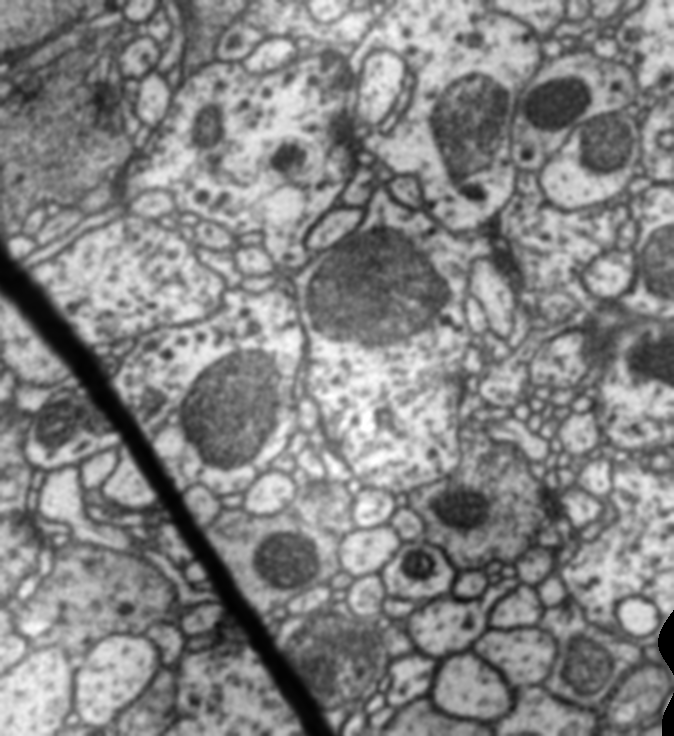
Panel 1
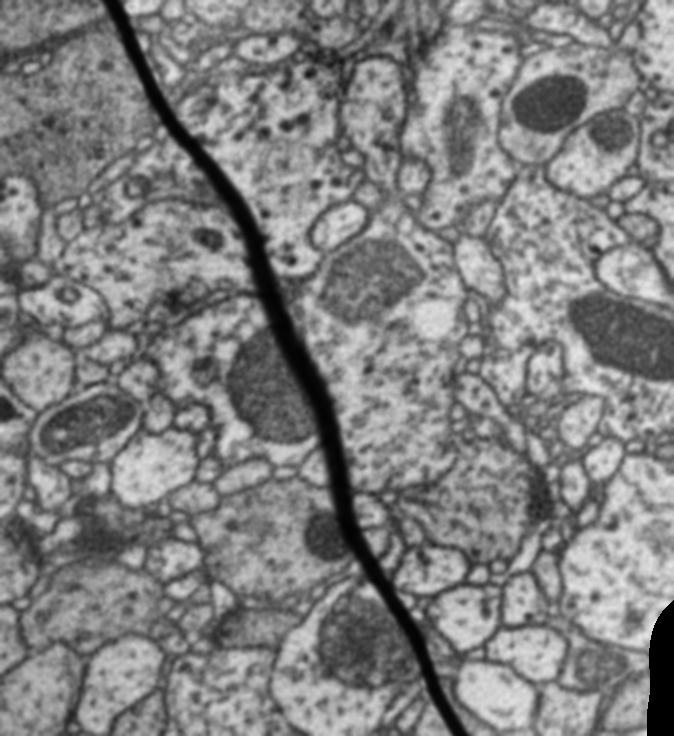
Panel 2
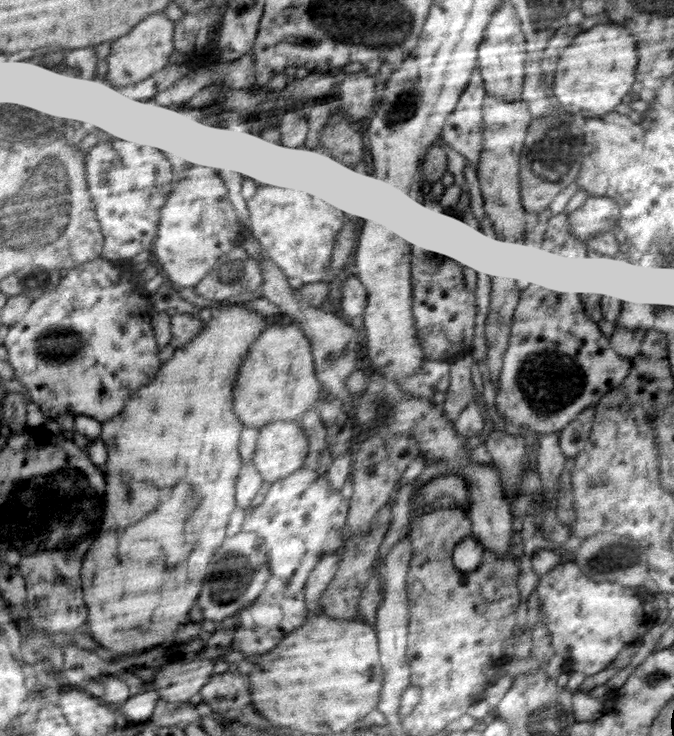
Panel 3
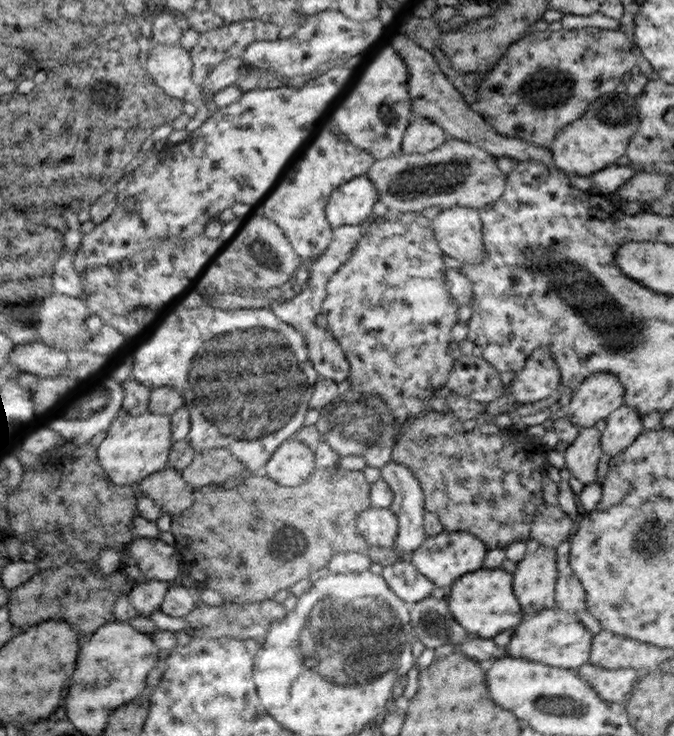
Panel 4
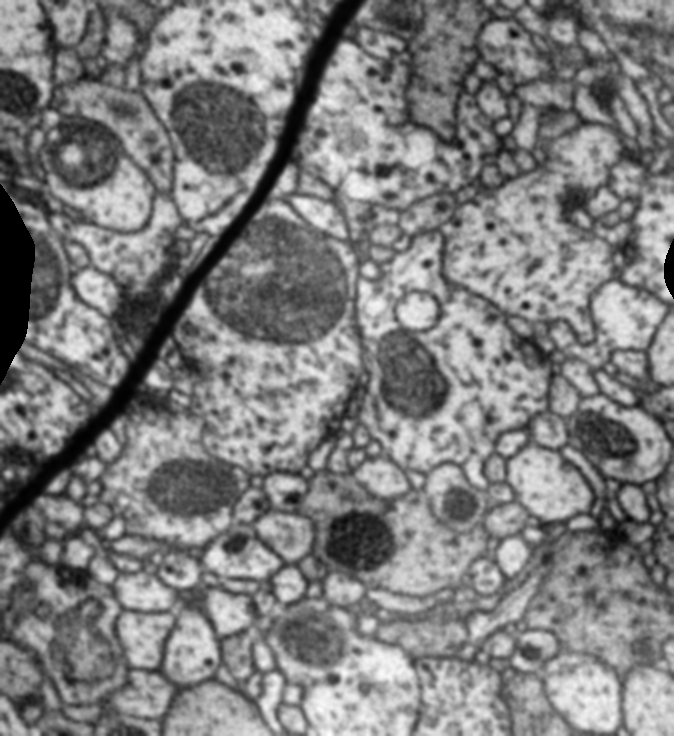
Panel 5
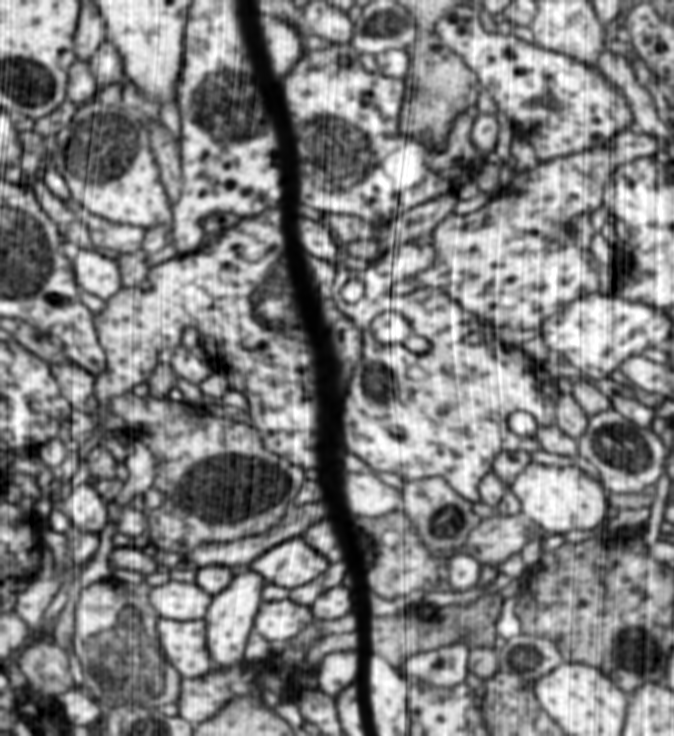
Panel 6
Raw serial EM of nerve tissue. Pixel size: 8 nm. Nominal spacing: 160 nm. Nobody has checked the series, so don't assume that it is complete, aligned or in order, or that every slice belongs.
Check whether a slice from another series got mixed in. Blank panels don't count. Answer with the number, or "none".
3

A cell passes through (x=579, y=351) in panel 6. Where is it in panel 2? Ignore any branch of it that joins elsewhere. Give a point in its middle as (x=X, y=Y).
(x=42, y=301)

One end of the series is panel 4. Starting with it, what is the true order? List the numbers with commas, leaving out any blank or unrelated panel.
4, 2, 1, 5, 6

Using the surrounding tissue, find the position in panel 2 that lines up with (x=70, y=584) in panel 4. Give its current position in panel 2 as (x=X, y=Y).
(x=93, y=596)

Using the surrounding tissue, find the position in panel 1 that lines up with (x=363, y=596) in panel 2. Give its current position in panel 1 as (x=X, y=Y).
(x=321, y=622)

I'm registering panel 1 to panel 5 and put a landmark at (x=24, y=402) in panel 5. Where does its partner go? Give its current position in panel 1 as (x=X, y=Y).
(x=664, y=392)

